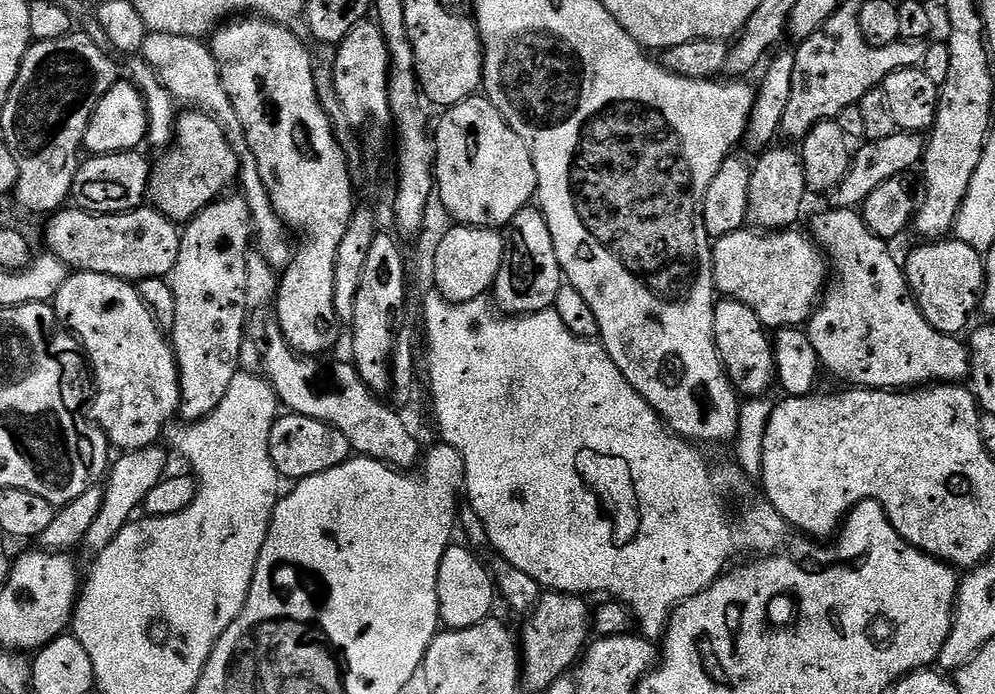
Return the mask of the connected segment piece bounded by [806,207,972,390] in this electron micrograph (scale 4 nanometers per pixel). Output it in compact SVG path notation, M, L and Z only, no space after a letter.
M829 207L828 212L820 212L812 220L810 235L817 245L822 249L825 257L830 261L830 268L834 275L827 285L826 291L818 305L818 310L813 311L806 321L806 333L810 342L813 343L814 350L817 351L819 367L830 375L837 376L840 380L845 380L845 385L857 388L886 388L889 390L915 390L921 386L931 385L933 382L942 384L960 384L967 381L972 374L972 353L967 343L963 344L960 336L951 336L945 332L934 330L930 322L920 313L920 308L916 305L916 297L908 289L908 279L904 276L901 261L896 261L896 256L891 252L889 241L875 236L866 226L863 215L855 208L834 208Z

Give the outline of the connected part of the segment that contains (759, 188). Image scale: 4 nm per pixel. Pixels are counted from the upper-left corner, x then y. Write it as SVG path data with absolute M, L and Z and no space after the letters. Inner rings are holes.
M773 146L757 155L756 162L751 165L750 202L748 203L748 224L760 230L788 230L800 216L804 208L804 195L809 195L810 189L804 173L804 157L792 148Z

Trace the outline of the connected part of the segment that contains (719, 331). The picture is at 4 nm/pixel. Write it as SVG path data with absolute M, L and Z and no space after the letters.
M720 298L716 301L714 310L714 330L712 335L716 338L716 349L720 355L720 360L724 363L724 373L728 375L728 381L741 397L763 397L768 391L767 388L773 386L776 376L776 364L773 356L773 341L764 327L764 323L740 300L730 300Z

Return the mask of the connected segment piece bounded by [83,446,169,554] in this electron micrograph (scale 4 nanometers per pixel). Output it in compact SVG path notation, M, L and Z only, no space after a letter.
M160 446L143 448L137 452L126 452L117 457L117 460L115 457L111 461L106 479L102 484L104 497L102 506L98 510L98 518L94 518L83 543L85 549L93 548L93 553L96 554L106 550L106 546L110 546L114 538L118 538L121 530L143 509L146 494L150 494L150 490L154 490L154 486L158 486L158 482L163 480L169 471L168 456Z

